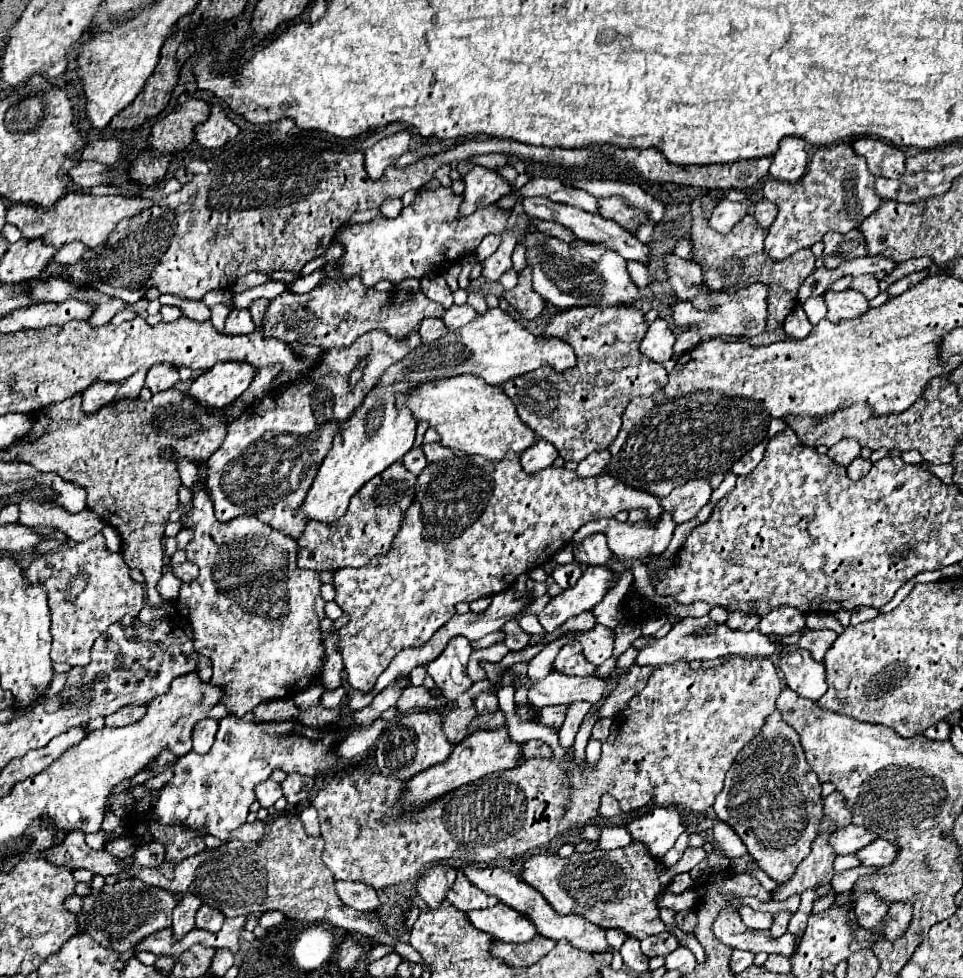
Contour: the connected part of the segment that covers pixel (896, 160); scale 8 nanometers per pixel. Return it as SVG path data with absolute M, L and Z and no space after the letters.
M858 138L854 144L854 154L866 158L868 170L874 176L884 176L884 178L900 178L904 174L904 152L896 148L894 144L880 140L880 138Z

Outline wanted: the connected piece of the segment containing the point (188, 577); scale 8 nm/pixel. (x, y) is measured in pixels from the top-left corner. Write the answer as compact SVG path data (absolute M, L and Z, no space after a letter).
M184 562L184 564L180 564L180 566L174 566L172 572L174 572L174 576L180 578L182 582L192 582L192 580L196 578L196 574L198 574L198 566L194 566L192 562Z

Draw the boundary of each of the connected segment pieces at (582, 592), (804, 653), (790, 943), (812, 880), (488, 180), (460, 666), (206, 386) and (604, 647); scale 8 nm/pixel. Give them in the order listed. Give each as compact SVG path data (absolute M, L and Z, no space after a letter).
M588 566L576 586L550 598L546 608L538 614L538 622L546 632L552 632L570 616L592 610L604 598L612 576L614 574L606 566Z
M786 650L780 658L780 670L786 678L786 686L798 692L802 698L820 700L828 690L824 678L824 664L816 662L808 650Z
M734 908L720 910L718 918L712 924L712 932L722 944L734 950L750 950L754 954L776 952L788 958L794 952L794 934L786 932L784 936L774 938L768 930L752 930L742 924L742 918Z
M824 816L820 822L818 838L814 840L814 846L812 846L812 854L808 854L806 860L796 868L794 878L780 884L772 892L774 900L786 900L792 894L802 894L806 888L812 888L818 884L830 884L830 880L834 876L832 862L834 862L836 854L828 840L830 840L830 834L834 834L834 830L836 830L834 822L830 822Z
M472 168L462 180L464 180L462 214L472 214L480 206L494 204L504 194L512 194L510 184L504 178L500 178L497 172L492 172L488 168Z
M456 636L448 642L446 650L428 664L428 674L436 682L436 688L450 702L456 702L474 684L466 674L470 652L468 638Z
M218 362L192 384L190 394L204 406L226 408L252 384L256 372L248 362Z
M596 624L590 632L582 632L576 634L578 642L584 648L584 656L590 664L600 666L604 660L608 660L612 656L612 648L614 648L614 632Z

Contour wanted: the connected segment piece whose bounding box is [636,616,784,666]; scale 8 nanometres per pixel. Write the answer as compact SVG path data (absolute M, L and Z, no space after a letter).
M710 616L702 618L684 618L682 622L674 624L672 630L660 638L654 640L652 644L644 646L638 650L636 664L644 666L662 666L662 664L672 664L676 660L712 660L712 658L724 658L724 656L768 656L774 652L782 652L784 646L772 642L768 636L750 630L750 632L740 632L740 630L730 630L726 624L714 624Z

